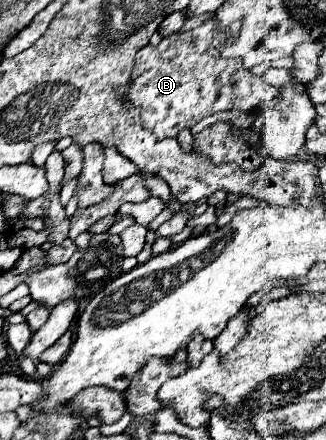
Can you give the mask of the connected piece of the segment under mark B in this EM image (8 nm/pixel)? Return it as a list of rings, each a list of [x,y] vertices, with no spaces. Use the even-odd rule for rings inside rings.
[[[207,21],[191,31],[173,33],[173,35],[165,37],[157,47],[147,45],[135,55],[135,67],[133,67],[133,79],[131,79],[133,85],[129,91],[129,101],[131,101],[131,105],[141,109],[143,127],[151,129],[157,139],[177,137],[177,133],[181,129],[191,129],[197,121],[201,121],[203,117],[213,115],[217,111],[229,111],[229,109],[253,111],[255,107],[261,107],[277,97],[277,89],[267,85],[261,77],[251,75],[243,67],[241,59],[225,61],[219,55],[219,49],[211,47],[213,33],[215,33],[215,21]]]

